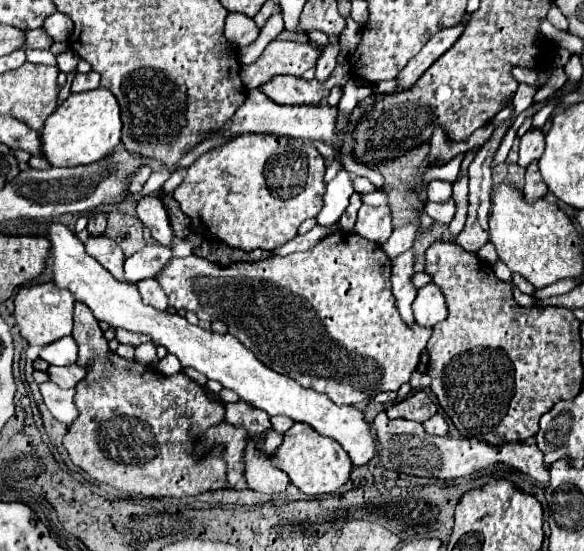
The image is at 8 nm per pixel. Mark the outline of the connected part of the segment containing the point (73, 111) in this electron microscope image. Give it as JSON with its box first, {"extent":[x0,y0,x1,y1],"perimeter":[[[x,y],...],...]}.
{"extent":[41,87,121,167],"perimeter":[[[97,87],[83,93],[71,93],[47,117],[41,131],[43,155],[53,167],[75,167],[99,161],[115,151],[121,143],[121,111],[113,93]]]}

